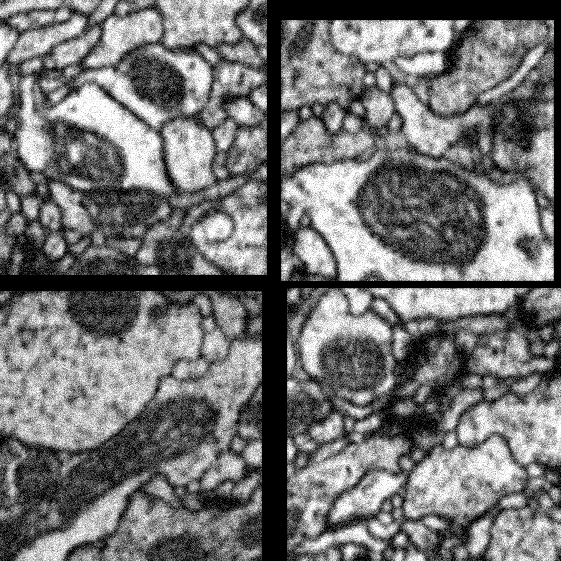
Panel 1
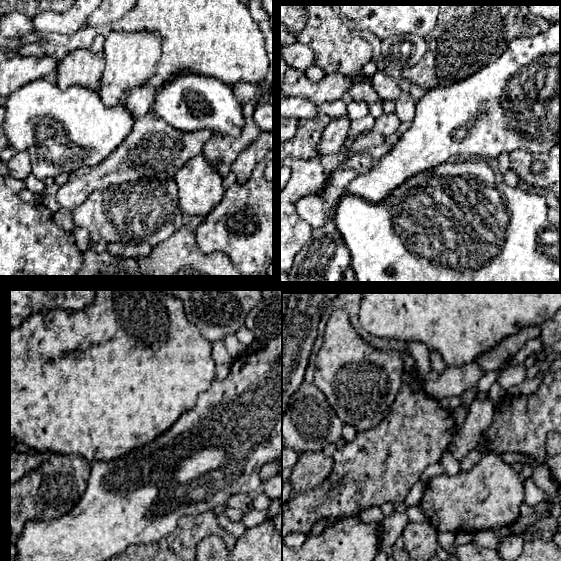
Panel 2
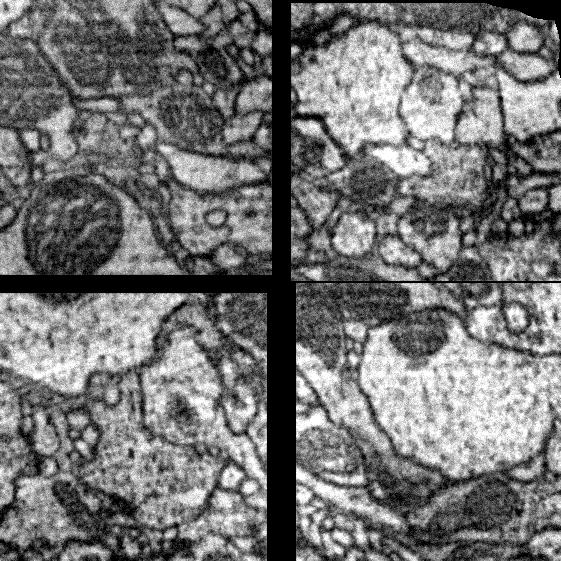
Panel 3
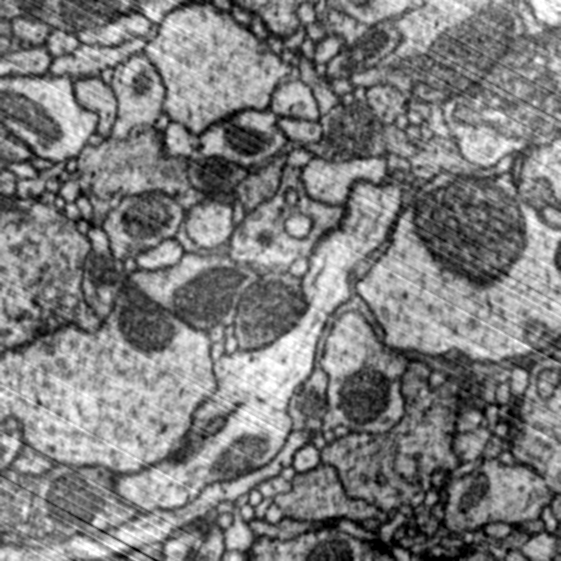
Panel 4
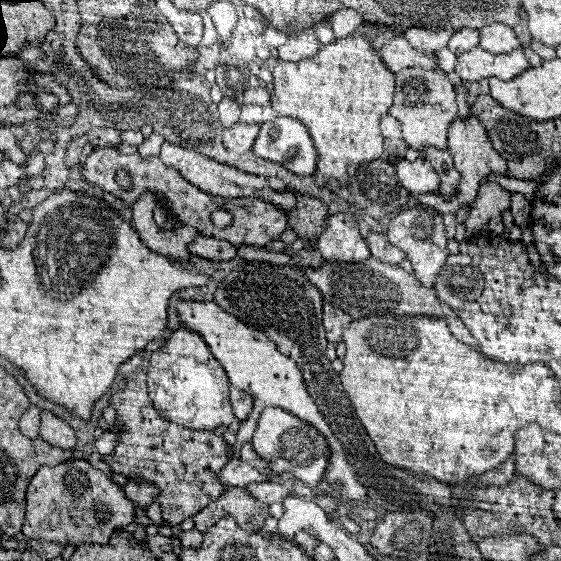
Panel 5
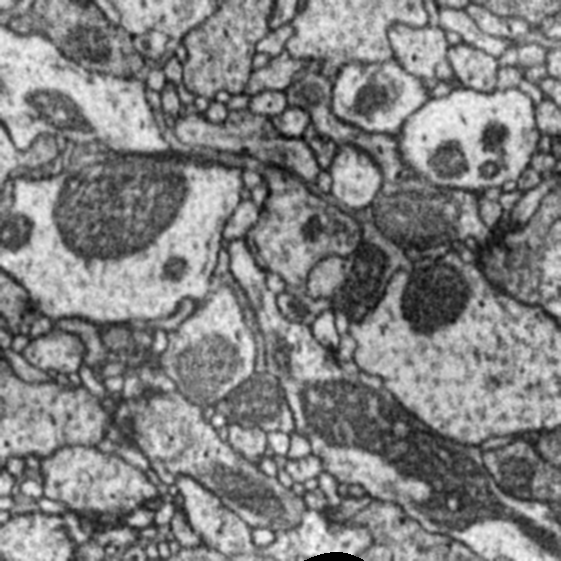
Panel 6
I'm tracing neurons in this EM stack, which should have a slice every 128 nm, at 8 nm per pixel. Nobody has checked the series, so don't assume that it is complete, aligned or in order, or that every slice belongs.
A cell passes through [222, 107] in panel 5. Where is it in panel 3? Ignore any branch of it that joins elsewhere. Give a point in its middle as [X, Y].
[225, 99]

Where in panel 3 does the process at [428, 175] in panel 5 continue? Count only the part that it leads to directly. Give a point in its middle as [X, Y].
[406, 162]

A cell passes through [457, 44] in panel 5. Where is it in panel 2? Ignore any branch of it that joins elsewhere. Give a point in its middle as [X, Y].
[14, 25]

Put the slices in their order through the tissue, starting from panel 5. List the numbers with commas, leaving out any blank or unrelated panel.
5, 3, 4, 2, 6, 1

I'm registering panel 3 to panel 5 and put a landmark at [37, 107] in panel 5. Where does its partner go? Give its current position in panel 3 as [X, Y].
[28, 101]

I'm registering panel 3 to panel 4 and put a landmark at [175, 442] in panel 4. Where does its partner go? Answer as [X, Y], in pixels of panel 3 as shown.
[400, 444]

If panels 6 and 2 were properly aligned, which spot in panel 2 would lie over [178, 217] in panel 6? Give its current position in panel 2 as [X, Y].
[379, 222]

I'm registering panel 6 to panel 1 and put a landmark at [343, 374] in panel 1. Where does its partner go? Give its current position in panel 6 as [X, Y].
[223, 367]

